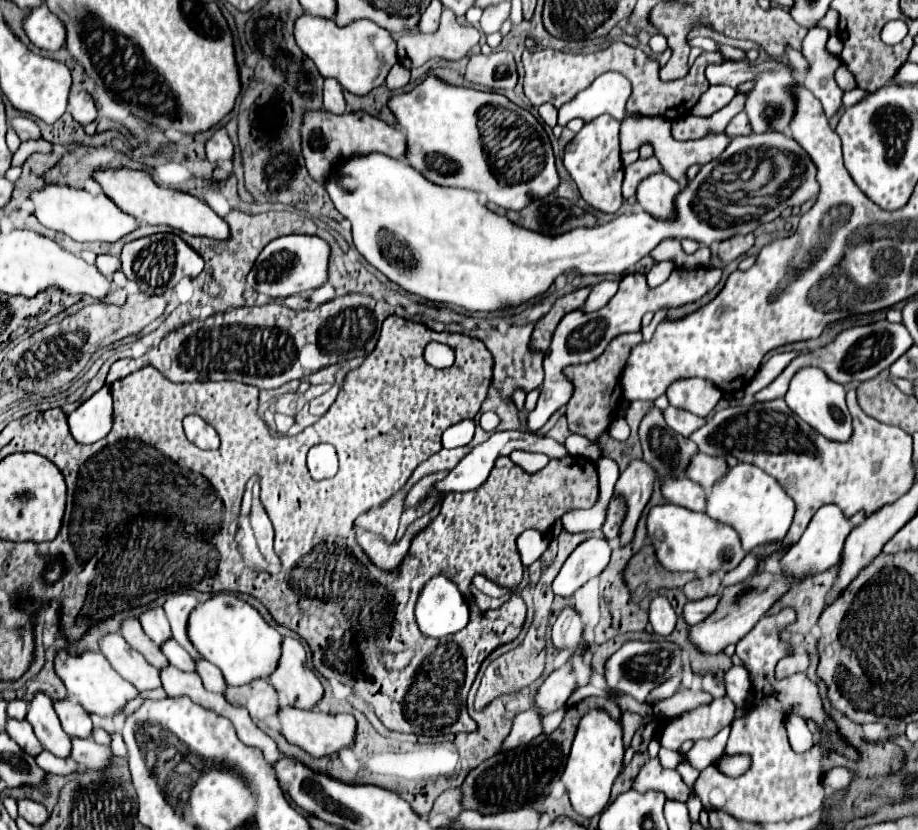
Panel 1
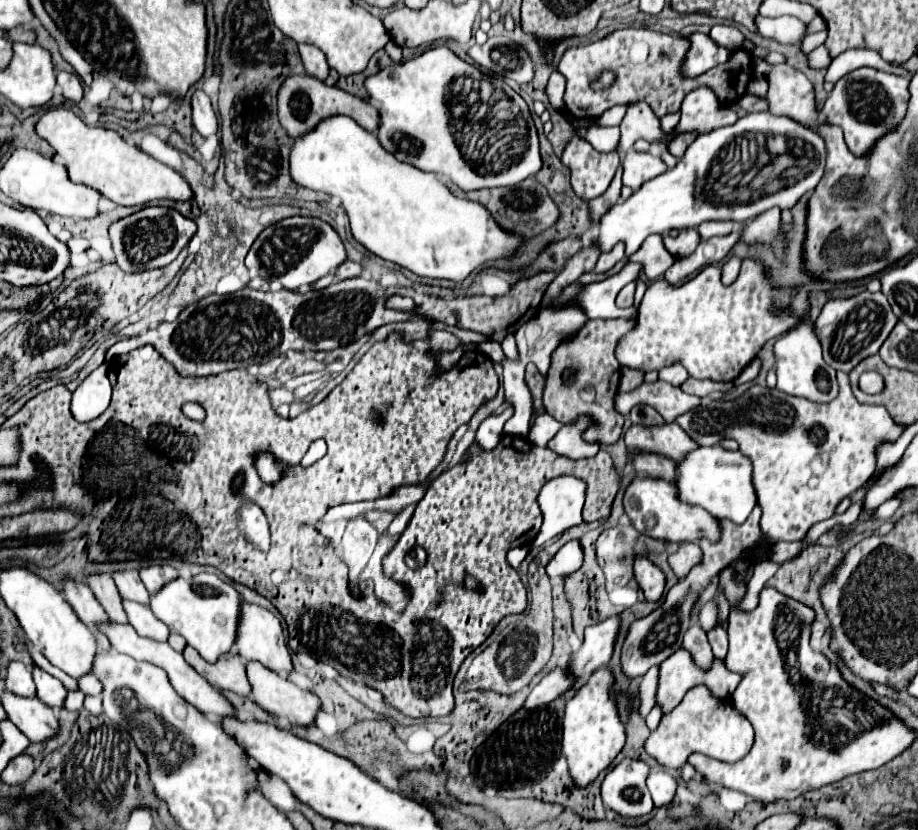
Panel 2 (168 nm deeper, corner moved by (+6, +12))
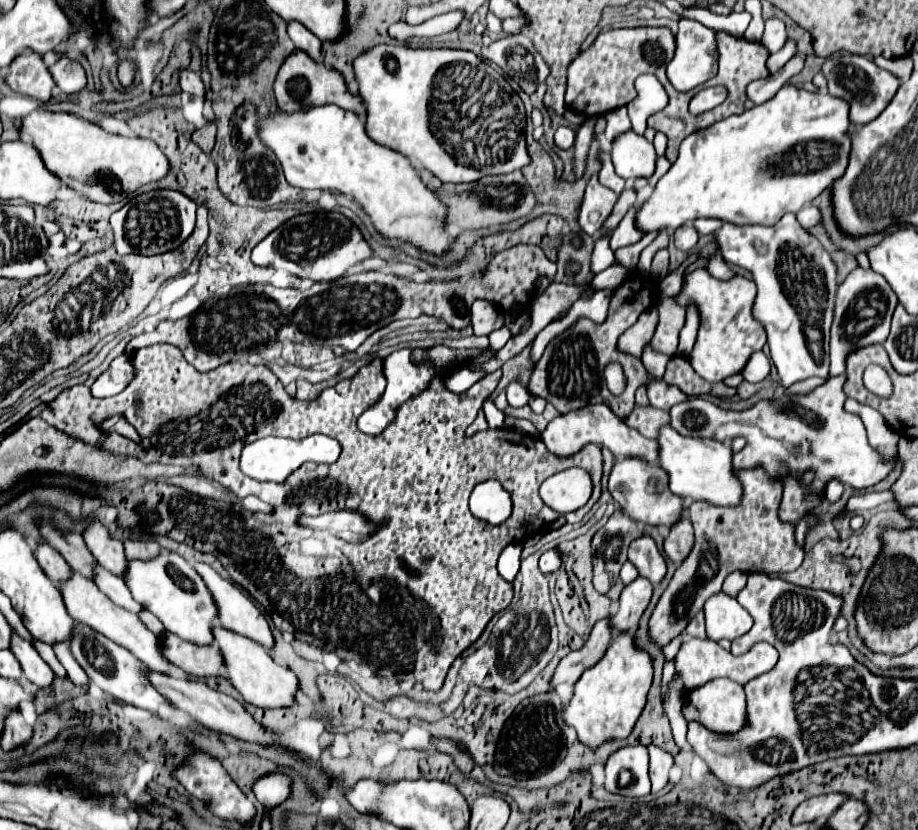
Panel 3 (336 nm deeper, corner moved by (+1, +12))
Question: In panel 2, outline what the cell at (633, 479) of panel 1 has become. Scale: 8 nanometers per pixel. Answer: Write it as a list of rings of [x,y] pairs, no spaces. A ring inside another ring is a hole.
[[[678,424],[664,426],[630,426],[624,434],[628,452],[644,452],[644,454],[662,454],[680,462],[688,456],[688,452],[700,448]]]

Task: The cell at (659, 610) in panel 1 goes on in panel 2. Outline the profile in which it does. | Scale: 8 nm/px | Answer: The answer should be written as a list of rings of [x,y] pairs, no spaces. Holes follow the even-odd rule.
[[[642,556],[634,560],[634,576],[646,596],[646,602],[658,602],[662,598],[666,580],[662,570],[656,564],[652,564],[650,558]]]

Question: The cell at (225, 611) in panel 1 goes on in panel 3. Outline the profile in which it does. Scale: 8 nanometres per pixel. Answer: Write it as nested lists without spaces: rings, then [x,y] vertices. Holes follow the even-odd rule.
[[[161,550],[159,556],[149,558],[149,560],[127,558],[123,582],[133,594],[133,598],[145,610],[153,612],[163,622],[165,630],[195,644],[213,642],[209,628],[217,624],[217,608],[213,608],[213,598],[209,596],[205,582],[197,576],[193,566],[185,558],[181,558],[177,552]]]

